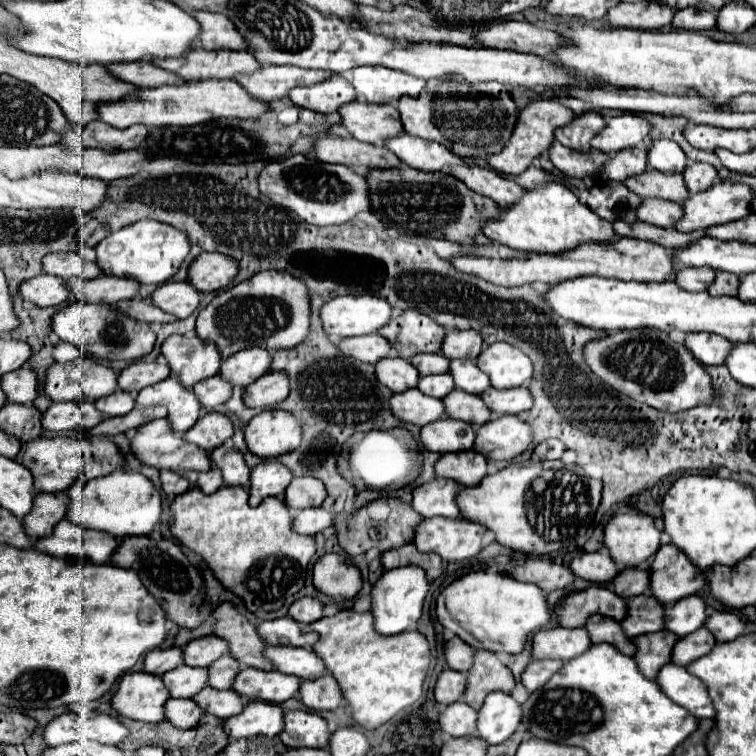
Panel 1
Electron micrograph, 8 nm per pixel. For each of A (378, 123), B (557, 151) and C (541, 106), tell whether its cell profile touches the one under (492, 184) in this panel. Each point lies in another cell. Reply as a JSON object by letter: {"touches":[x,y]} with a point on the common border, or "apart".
{"A":"apart","B":"apart","C":{"touches":[495,170]}}

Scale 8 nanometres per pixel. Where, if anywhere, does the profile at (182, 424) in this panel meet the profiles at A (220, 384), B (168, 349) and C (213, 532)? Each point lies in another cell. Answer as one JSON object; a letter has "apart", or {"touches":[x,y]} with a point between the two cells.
{"A":{"touches":[197,397]},"B":{"touches":[181,382]},"C":"apart"}

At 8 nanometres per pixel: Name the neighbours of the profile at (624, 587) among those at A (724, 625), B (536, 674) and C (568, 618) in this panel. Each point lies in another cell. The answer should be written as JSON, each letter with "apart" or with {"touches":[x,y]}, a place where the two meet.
{"A":"apart","B":"apart","C":{"touches":[617,593]}}

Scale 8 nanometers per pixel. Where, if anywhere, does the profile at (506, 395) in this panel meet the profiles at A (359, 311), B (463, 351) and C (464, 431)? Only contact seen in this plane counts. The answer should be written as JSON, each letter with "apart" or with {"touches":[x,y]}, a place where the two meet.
{"A":"apart","B":"apart","C":"apart"}

